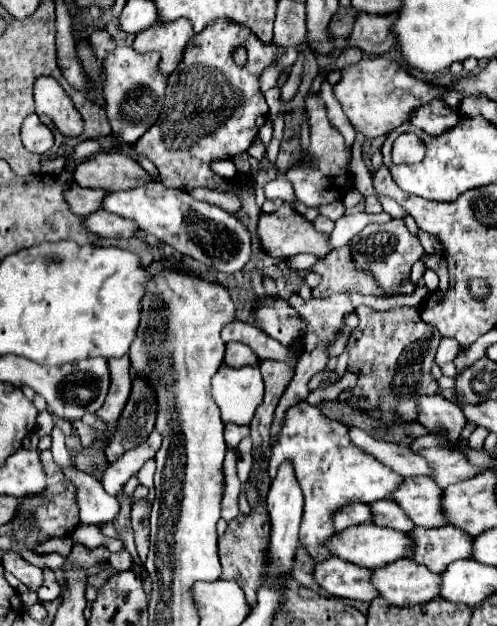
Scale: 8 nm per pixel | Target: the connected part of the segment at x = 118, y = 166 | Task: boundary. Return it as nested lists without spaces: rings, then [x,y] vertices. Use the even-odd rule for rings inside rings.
[[[122,152],[96,154],[84,162],[78,162],[74,170],[76,184],[84,188],[102,188],[106,192],[132,190],[144,186],[148,172],[138,162]]]

